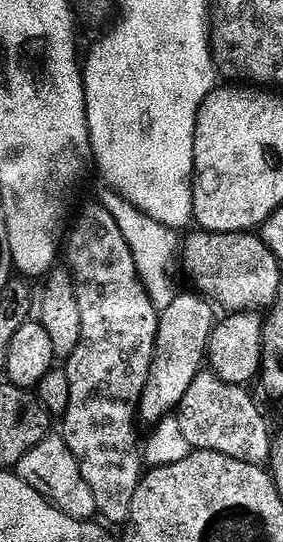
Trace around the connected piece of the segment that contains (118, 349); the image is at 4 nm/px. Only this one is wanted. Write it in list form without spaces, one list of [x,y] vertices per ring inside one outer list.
[[[99,202],[87,205],[79,216],[80,212],[67,232],[67,268],[73,273],[73,281],[77,284],[83,338],[79,338],[75,354],[71,354],[63,368],[71,382],[71,402],[63,417],[63,435],[71,454],[75,454],[79,462],[83,478],[87,478],[87,486],[91,486],[91,494],[95,494],[97,516],[106,525],[123,526],[129,520],[131,502],[143,475],[143,456],[139,451],[139,442],[137,446],[137,428],[143,386],[153,361],[159,309],[154,306],[153,299],[143,286],[131,246],[127,246],[127,238],[123,238],[119,222],[115,222],[115,218],[111,218],[111,214],[107,214]]]

